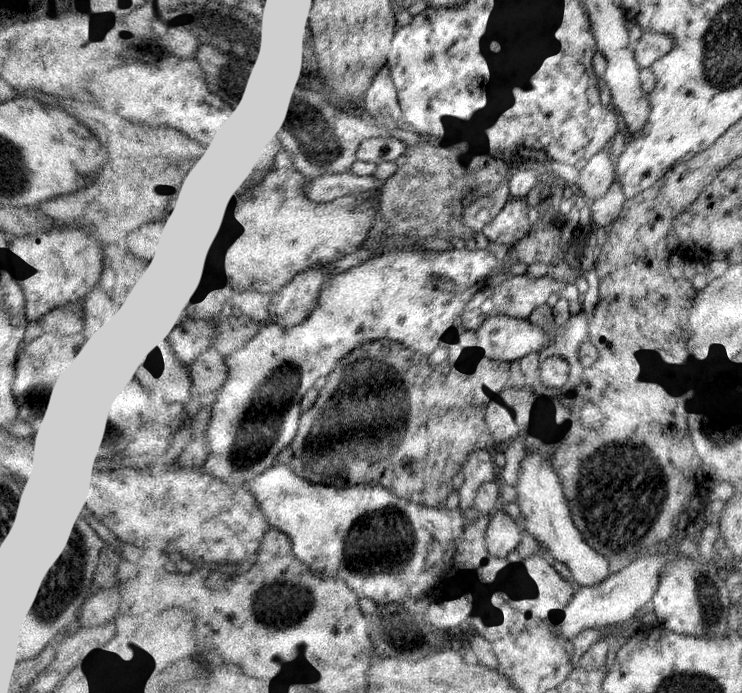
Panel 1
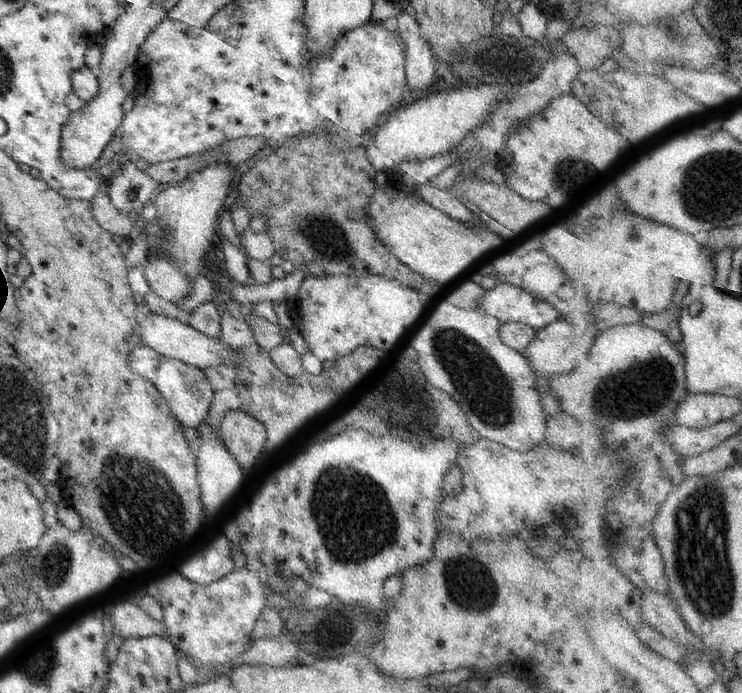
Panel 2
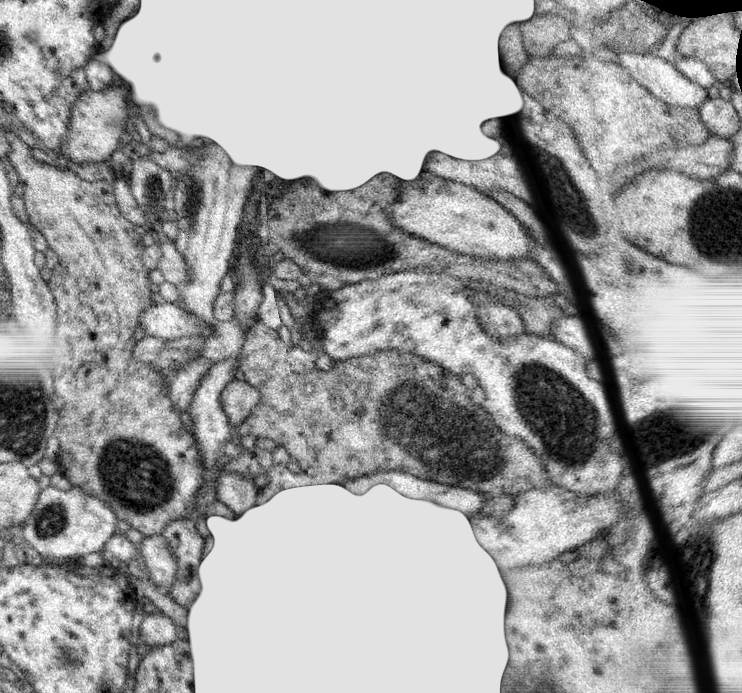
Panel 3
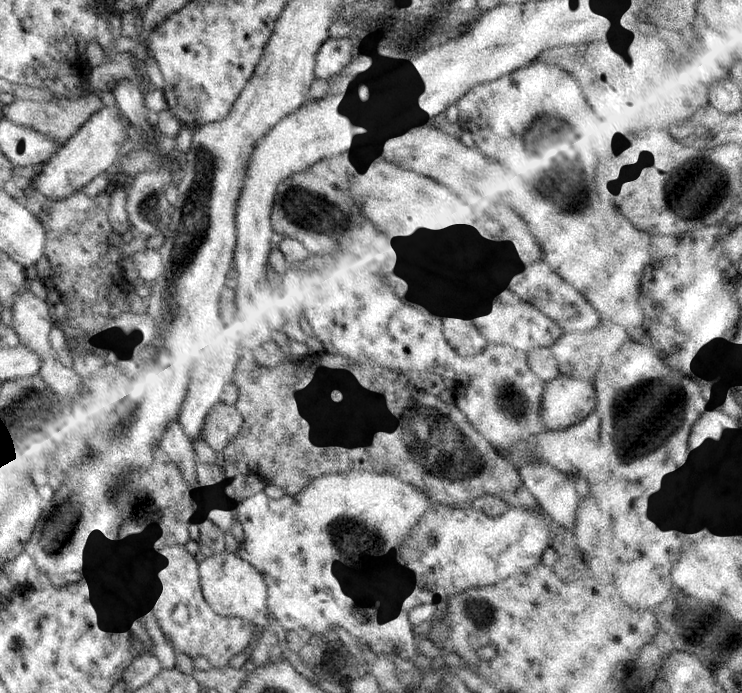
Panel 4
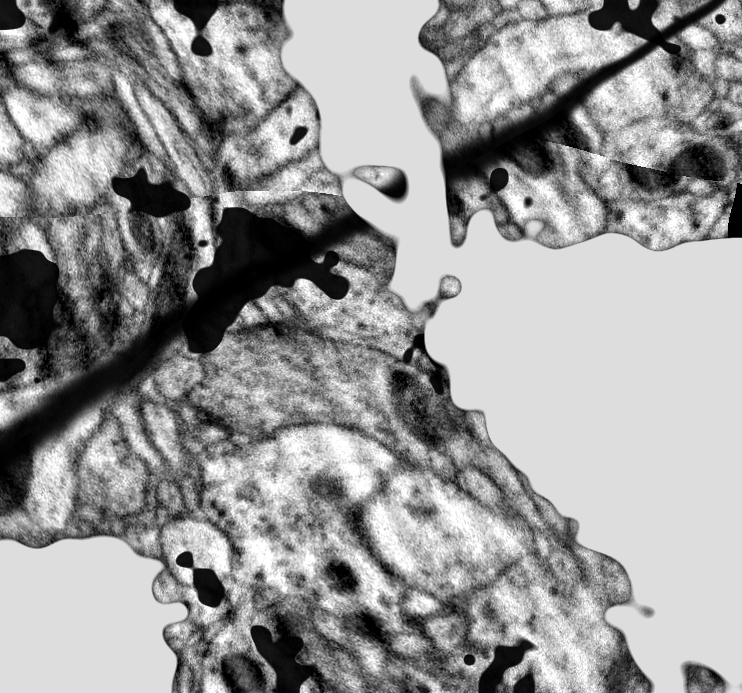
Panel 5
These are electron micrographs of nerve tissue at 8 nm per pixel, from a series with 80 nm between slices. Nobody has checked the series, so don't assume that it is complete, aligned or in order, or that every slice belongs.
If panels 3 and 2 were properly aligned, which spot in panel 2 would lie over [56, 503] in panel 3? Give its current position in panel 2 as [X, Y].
[63, 533]

